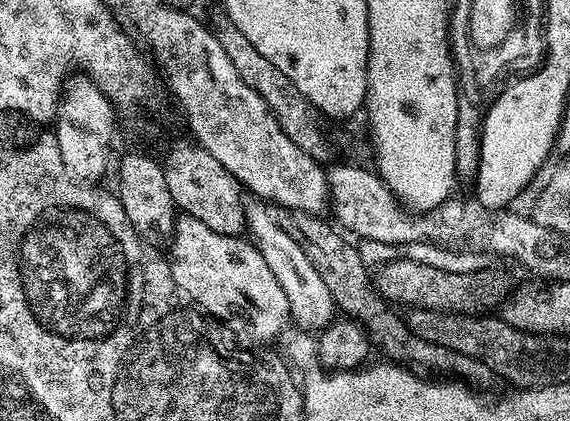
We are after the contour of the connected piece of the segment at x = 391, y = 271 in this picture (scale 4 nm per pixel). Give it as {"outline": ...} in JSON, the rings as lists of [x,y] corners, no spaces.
{"outline":[[[390,260],[379,270],[378,276],[376,272],[376,287],[379,294],[386,297],[387,301],[394,306],[410,304],[411,309],[456,312],[459,316],[468,316],[485,313],[490,308],[497,309],[500,301],[511,291],[512,284],[509,284],[502,272],[486,272],[483,276],[469,276],[466,272],[445,272],[434,264],[421,264],[418,260]]]}

